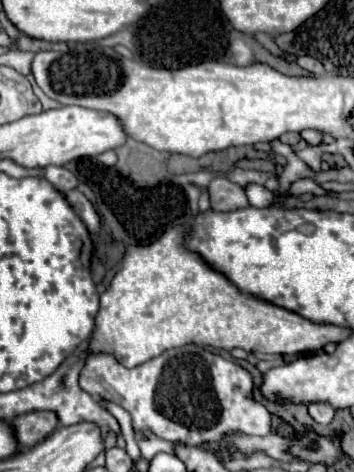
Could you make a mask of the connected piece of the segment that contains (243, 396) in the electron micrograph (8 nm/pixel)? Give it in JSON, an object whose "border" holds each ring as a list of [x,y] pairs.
{"border":[[[186,345],[182,349],[170,349],[162,355],[146,361],[144,365],[126,369],[116,365],[112,355],[92,355],[86,359],[80,371],[80,387],[92,397],[104,397],[124,407],[134,421],[134,429],[152,429],[156,437],[172,443],[198,445],[202,441],[218,441],[228,431],[242,431],[246,435],[268,435],[270,433],[270,413],[262,403],[252,399],[252,375],[238,363],[228,361],[204,347]]]}

